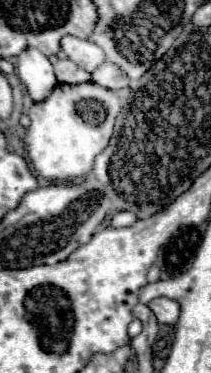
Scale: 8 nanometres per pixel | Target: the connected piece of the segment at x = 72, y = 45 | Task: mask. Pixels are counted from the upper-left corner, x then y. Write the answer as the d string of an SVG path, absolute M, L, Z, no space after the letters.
M64 36L62 38L62 50L74 64L78 64L86 72L94 72L100 64L106 62L104 52L96 44L92 44L90 40Z

